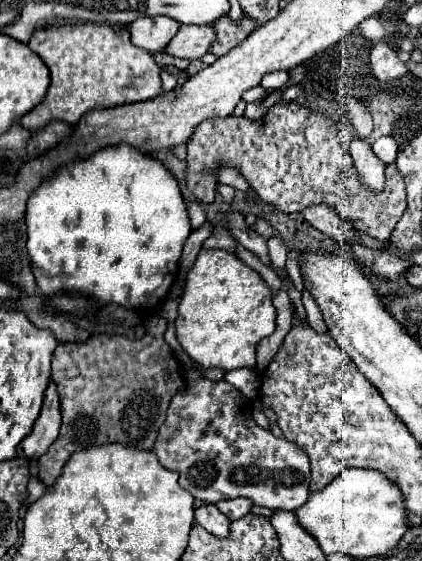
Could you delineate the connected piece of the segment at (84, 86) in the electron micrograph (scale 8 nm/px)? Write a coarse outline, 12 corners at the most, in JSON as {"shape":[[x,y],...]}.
{"shape":[[121,25],[37,29],[51,71],[21,119],[37,131],[163,91],[153,55]]}

